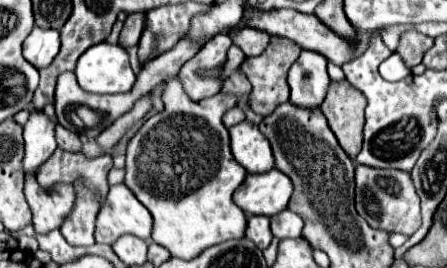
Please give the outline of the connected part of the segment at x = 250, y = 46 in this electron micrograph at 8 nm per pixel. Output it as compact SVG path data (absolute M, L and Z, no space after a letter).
M241 28L237 32L237 36L233 38L233 42L245 52L245 56L259 56L267 44L269 44L271 36L265 34L263 30L255 30L255 28Z

